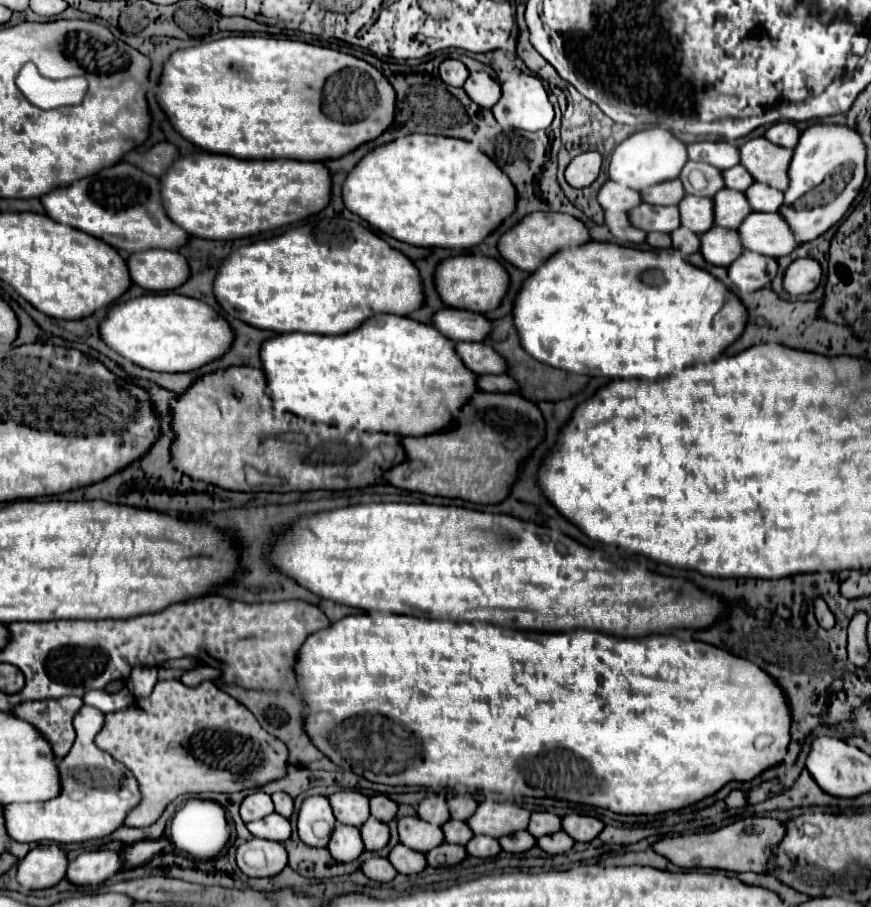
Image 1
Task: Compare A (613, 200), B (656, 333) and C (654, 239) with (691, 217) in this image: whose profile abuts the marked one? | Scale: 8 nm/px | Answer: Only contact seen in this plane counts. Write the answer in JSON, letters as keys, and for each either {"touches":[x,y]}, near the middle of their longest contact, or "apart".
{"A":"apart","B":"apart","C":"apart"}

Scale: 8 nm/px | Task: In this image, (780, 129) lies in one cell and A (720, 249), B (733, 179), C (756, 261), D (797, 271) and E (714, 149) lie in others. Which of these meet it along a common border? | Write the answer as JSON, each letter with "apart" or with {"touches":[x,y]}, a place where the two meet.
{"A":"apart","B":"apart","C":"apart","D":"apart","E":"apart"}

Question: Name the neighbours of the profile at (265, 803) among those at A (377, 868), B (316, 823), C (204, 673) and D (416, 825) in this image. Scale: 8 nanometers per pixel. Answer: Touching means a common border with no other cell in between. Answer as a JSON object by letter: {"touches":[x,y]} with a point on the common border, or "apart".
{"A":"apart","B":"apart","C":"apart","D":"apart"}

